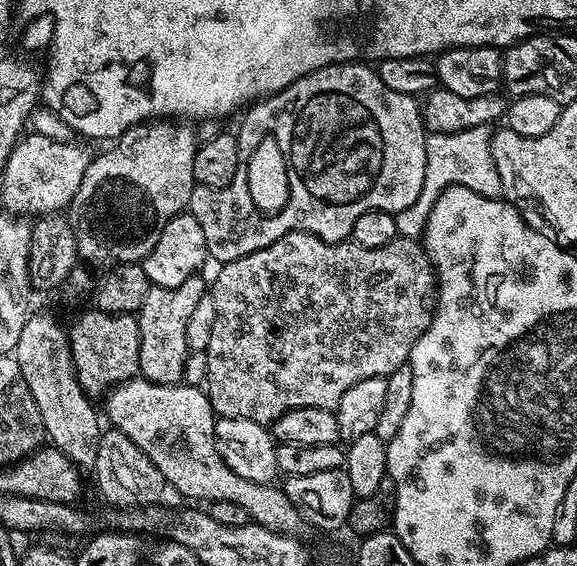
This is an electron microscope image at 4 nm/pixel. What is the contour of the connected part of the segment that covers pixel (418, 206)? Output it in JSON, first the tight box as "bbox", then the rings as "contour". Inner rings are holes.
{"bbox":[395,130,501,237],"contour":[[[469,130],[466,132],[434,132],[427,137],[426,178],[422,186],[422,194],[418,194],[412,208],[395,213],[396,231],[401,237],[419,237],[431,217],[432,207],[453,186],[493,198],[501,195],[500,179],[498,178],[498,170],[492,161],[491,147],[480,148],[476,136],[475,131]]]}

